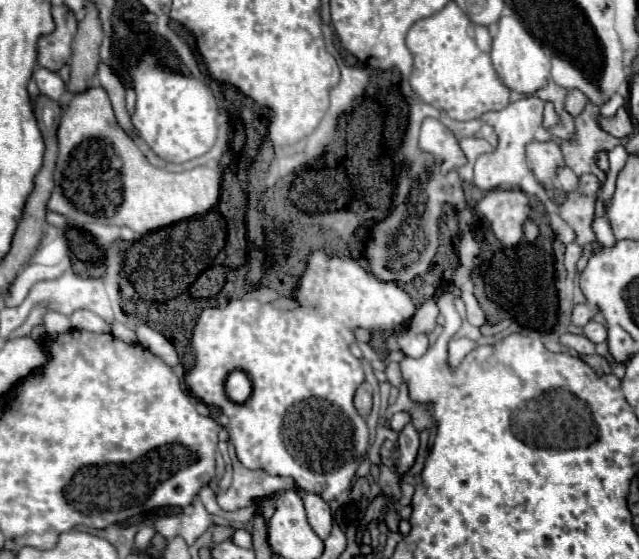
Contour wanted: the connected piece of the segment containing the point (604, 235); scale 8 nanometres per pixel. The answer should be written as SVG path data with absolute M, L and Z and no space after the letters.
M598 197L596 199L596 213L594 213L594 221L592 221L592 231L596 235L596 241L604 247L614 247L616 245L616 237L612 235L612 229L608 225L608 215L606 215L606 207L604 201Z

